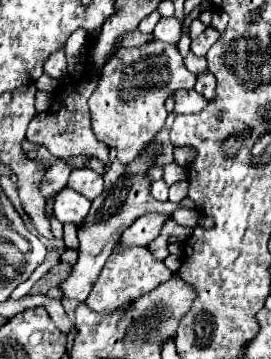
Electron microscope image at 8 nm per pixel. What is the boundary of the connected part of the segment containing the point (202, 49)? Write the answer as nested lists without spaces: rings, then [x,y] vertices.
[[[206,27],[206,31],[202,33],[202,35],[198,35],[196,39],[192,39],[192,45],[190,45],[190,51],[194,53],[194,55],[206,55],[208,53],[208,49],[218,41],[218,37],[220,37],[220,33],[216,31],[216,29],[212,29],[212,27]]]

